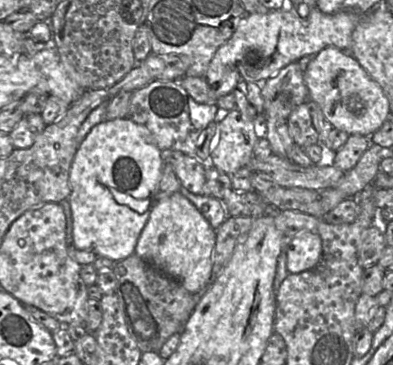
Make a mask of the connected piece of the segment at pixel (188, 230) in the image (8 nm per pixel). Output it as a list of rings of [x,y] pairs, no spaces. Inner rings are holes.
[[[180,191],[156,202],[137,240],[134,254],[163,274],[177,280],[191,294],[212,284],[212,253],[216,231]]]

